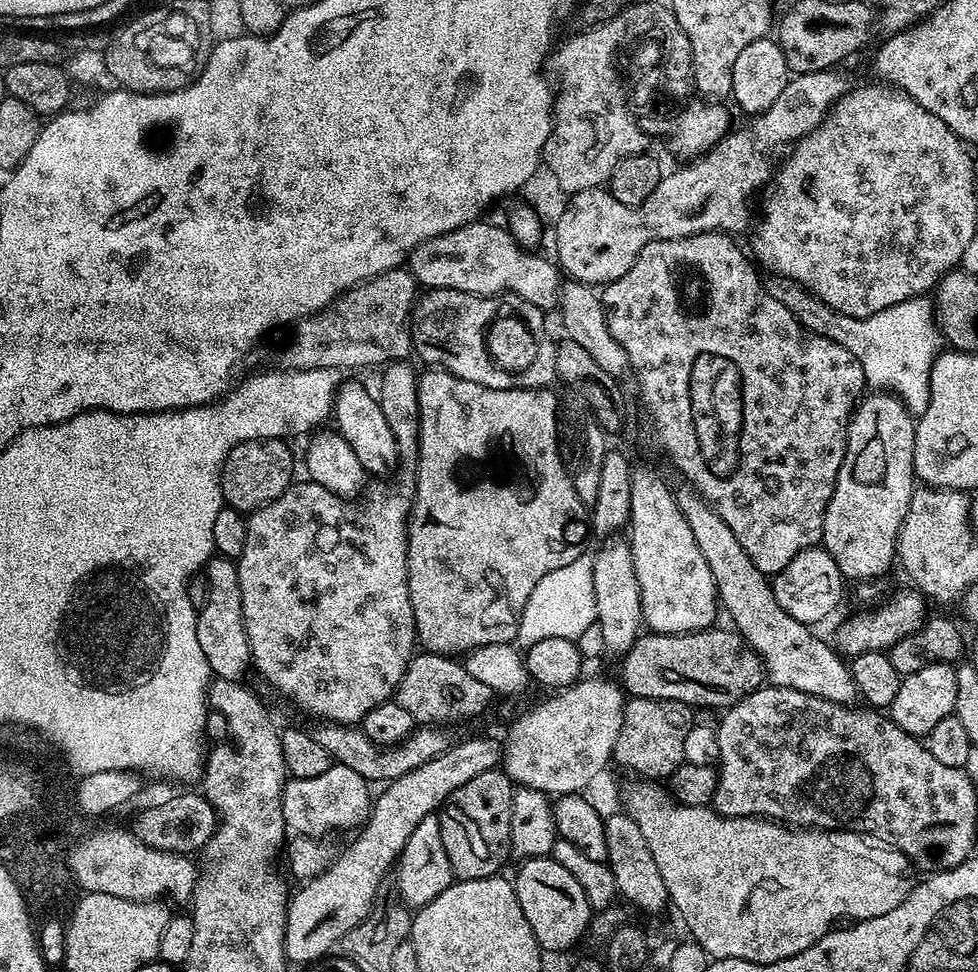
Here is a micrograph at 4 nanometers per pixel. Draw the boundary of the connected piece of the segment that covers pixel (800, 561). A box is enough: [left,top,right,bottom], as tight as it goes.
[771,546,846,626]

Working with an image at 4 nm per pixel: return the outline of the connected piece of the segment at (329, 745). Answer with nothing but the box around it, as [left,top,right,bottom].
[311,722,454,782]

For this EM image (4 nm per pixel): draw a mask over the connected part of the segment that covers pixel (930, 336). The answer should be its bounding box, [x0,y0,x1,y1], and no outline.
[766,278,942,418]

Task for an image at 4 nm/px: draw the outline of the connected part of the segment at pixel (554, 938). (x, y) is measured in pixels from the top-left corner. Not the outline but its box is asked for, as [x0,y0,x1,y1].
[514,856,594,952]

